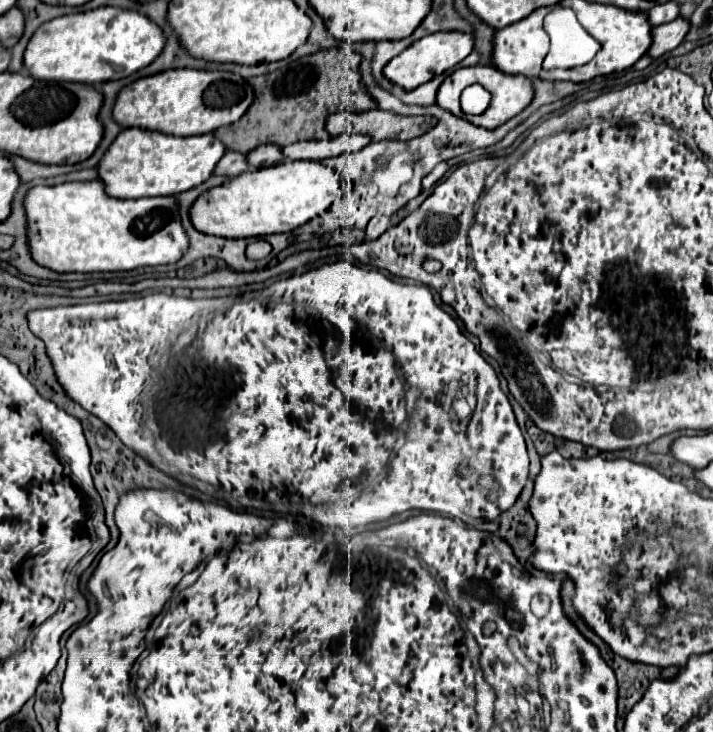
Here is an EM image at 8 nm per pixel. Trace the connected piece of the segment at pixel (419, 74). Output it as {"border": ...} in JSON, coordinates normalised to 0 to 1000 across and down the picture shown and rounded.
{"border":[[[612,44],[603,49],[595,49],[592,55],[583,55],[581,60],[575,60],[575,66],[564,68],[553,82],[547,82],[541,87],[541,96],[536,96],[536,101],[555,117],[567,120],[567,123],[581,123],[583,117],[606,109],[609,104],[637,93],[645,82],[651,82],[665,66],[665,52],[659,46],[648,46],[648,44]]]}

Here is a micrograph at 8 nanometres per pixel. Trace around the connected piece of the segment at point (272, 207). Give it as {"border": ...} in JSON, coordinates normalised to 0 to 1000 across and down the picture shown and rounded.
{"border":[[[393,221],[379,230],[345,232],[339,240],[317,246],[311,254],[295,257],[278,268],[266,284],[266,303],[278,317],[289,317],[311,325],[351,325],[351,322],[376,322],[393,317],[410,317],[412,311],[429,306],[440,295],[463,284],[463,279],[480,265],[480,243],[460,227],[449,221]]]}

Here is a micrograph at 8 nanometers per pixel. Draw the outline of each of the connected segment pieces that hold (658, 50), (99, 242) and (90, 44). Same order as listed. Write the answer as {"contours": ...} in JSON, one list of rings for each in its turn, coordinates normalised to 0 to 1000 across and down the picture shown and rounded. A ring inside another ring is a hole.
{"contours":[[[[945,25],[940,33],[914,38],[914,60],[906,74],[912,79],[923,79],[923,77],[945,68],[965,46],[965,38],[968,38],[968,30],[962,25]]],[[[137,246],[129,249],[90,249],[81,254],[48,254],[34,268],[39,342],[53,363],[76,372],[165,372],[196,363],[241,361],[255,352],[264,339],[261,317],[250,298],[250,279],[244,268],[165,273],[146,262]]],[[[143,8],[93,19],[59,33],[34,71],[36,96],[53,109],[112,112],[137,117],[149,109],[177,107],[208,90],[230,66],[227,41],[202,19],[174,11]]]]}

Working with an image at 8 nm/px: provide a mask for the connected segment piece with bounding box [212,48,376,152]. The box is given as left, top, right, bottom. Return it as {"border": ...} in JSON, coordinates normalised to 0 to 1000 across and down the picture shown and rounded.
{"border":[[[463,66],[410,85],[404,96],[387,96],[370,104],[348,107],[348,115],[359,128],[356,142],[345,150],[339,164],[331,164],[323,172],[311,172],[297,183],[311,191],[317,205],[328,208],[351,208],[367,197],[404,199],[421,191],[457,189],[457,158],[480,150],[508,153],[527,148],[525,137],[516,131],[505,112],[502,85],[505,79],[496,71]]]}

